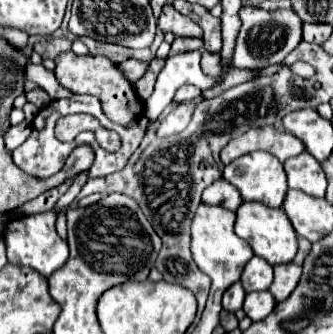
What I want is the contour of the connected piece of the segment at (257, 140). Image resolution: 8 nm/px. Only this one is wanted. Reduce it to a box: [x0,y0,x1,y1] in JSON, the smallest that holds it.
[221,126,305,164]

